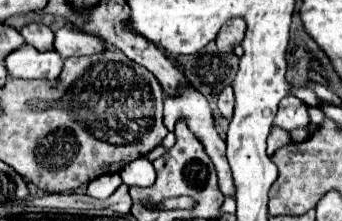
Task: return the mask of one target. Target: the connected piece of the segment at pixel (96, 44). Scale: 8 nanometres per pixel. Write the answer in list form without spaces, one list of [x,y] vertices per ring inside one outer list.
[[[69,26],[59,28],[55,32],[55,50],[63,56],[87,56],[87,54],[99,54],[107,50],[107,44],[101,36],[87,34],[81,30],[73,30]]]

